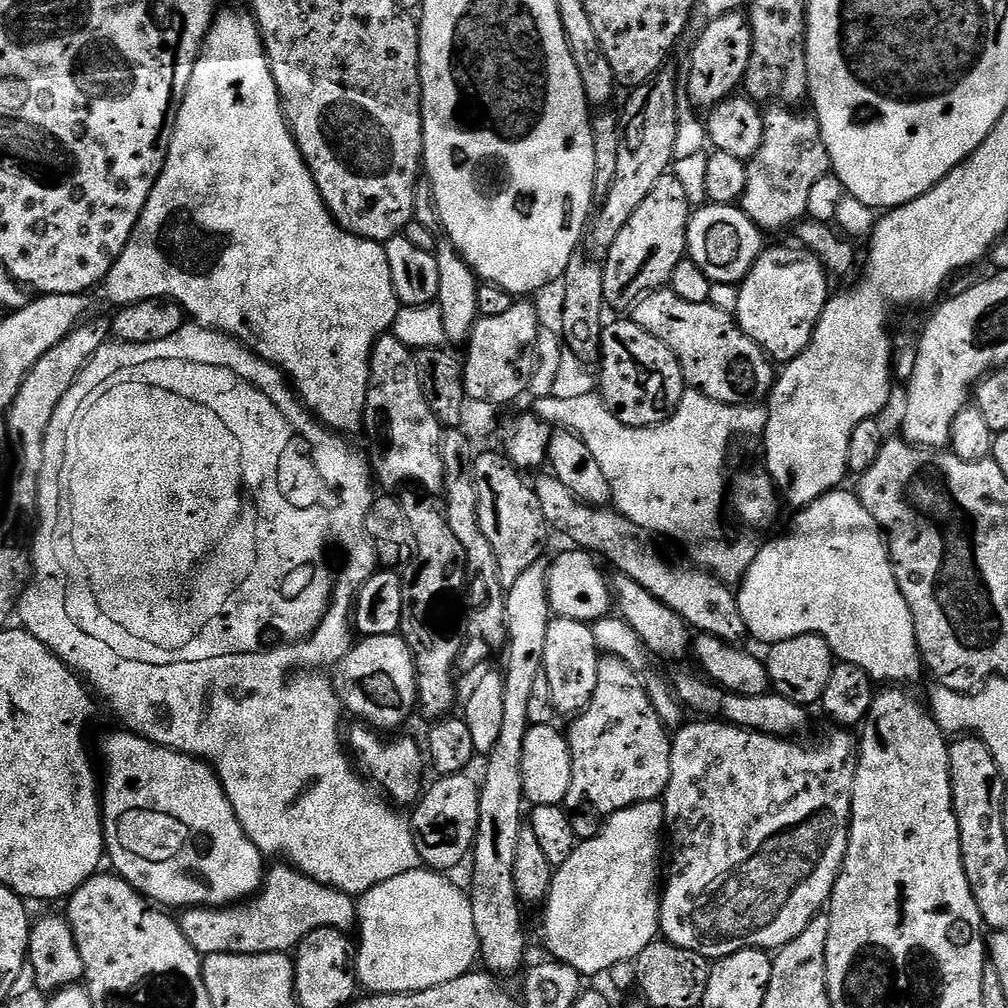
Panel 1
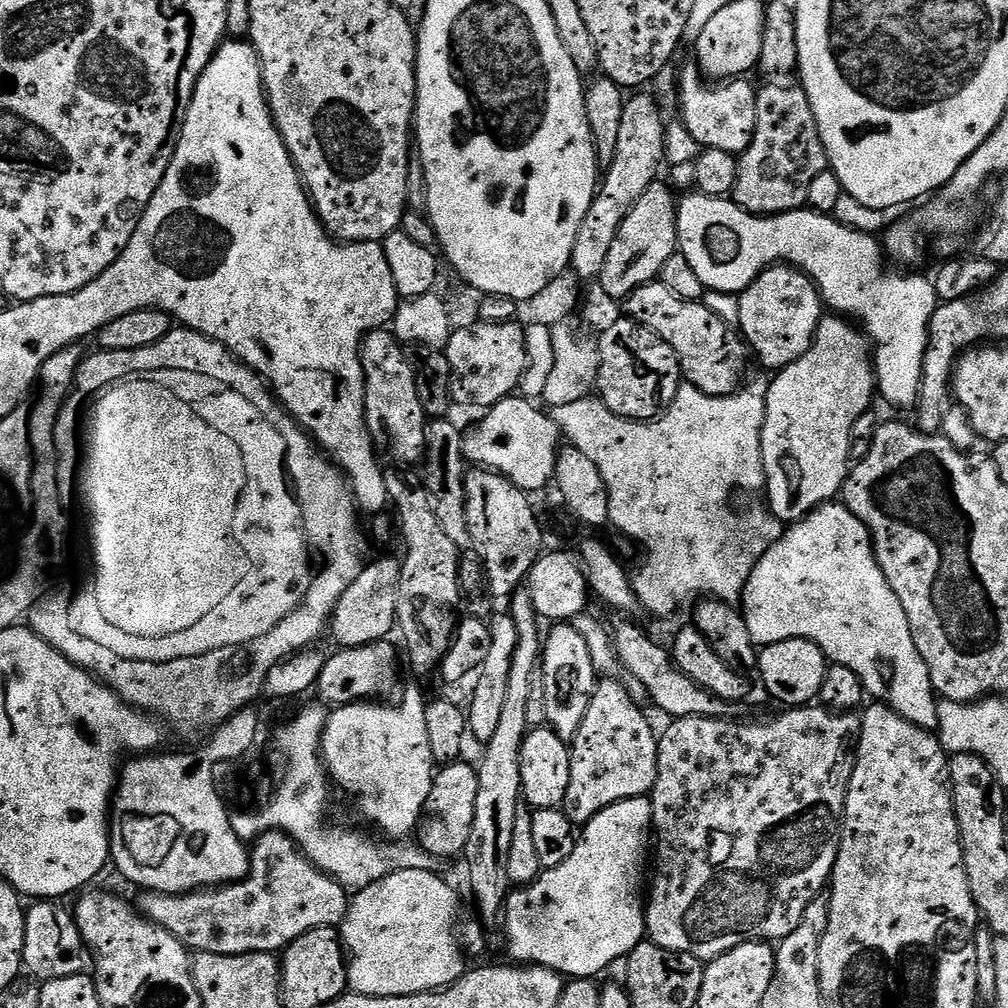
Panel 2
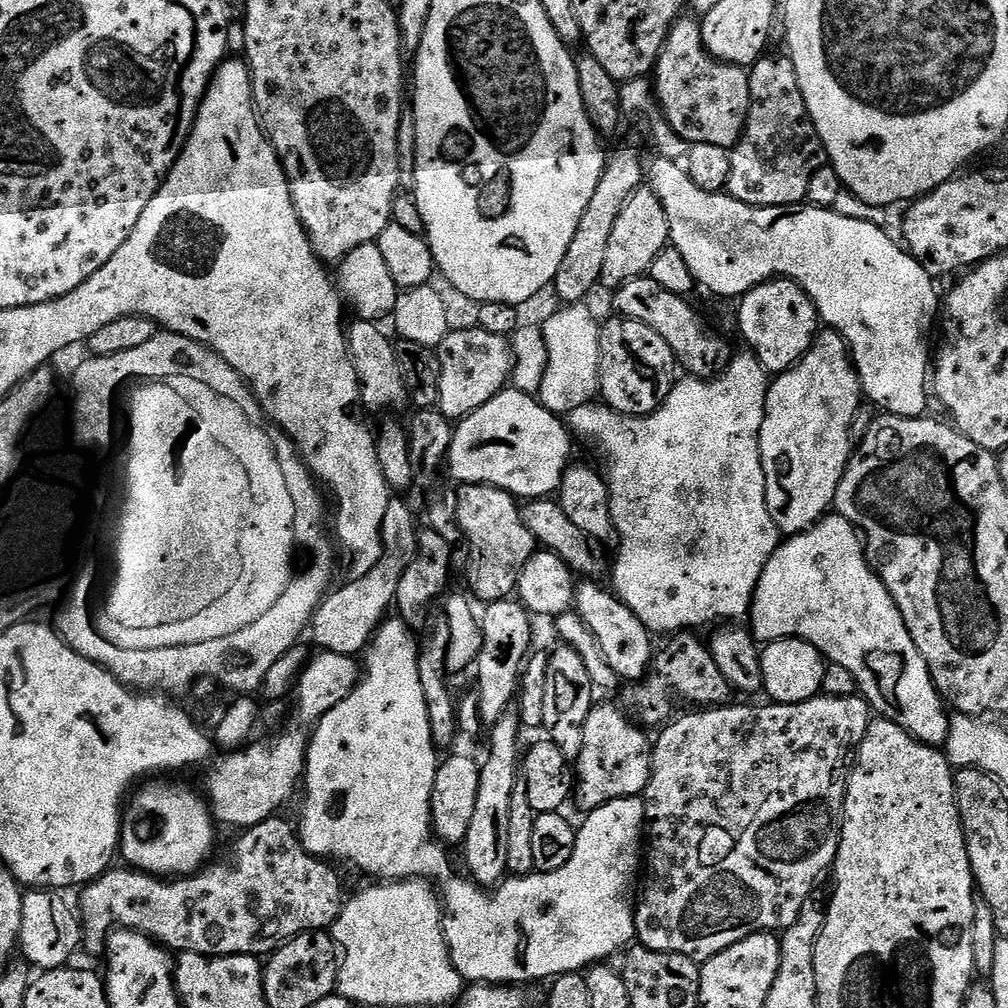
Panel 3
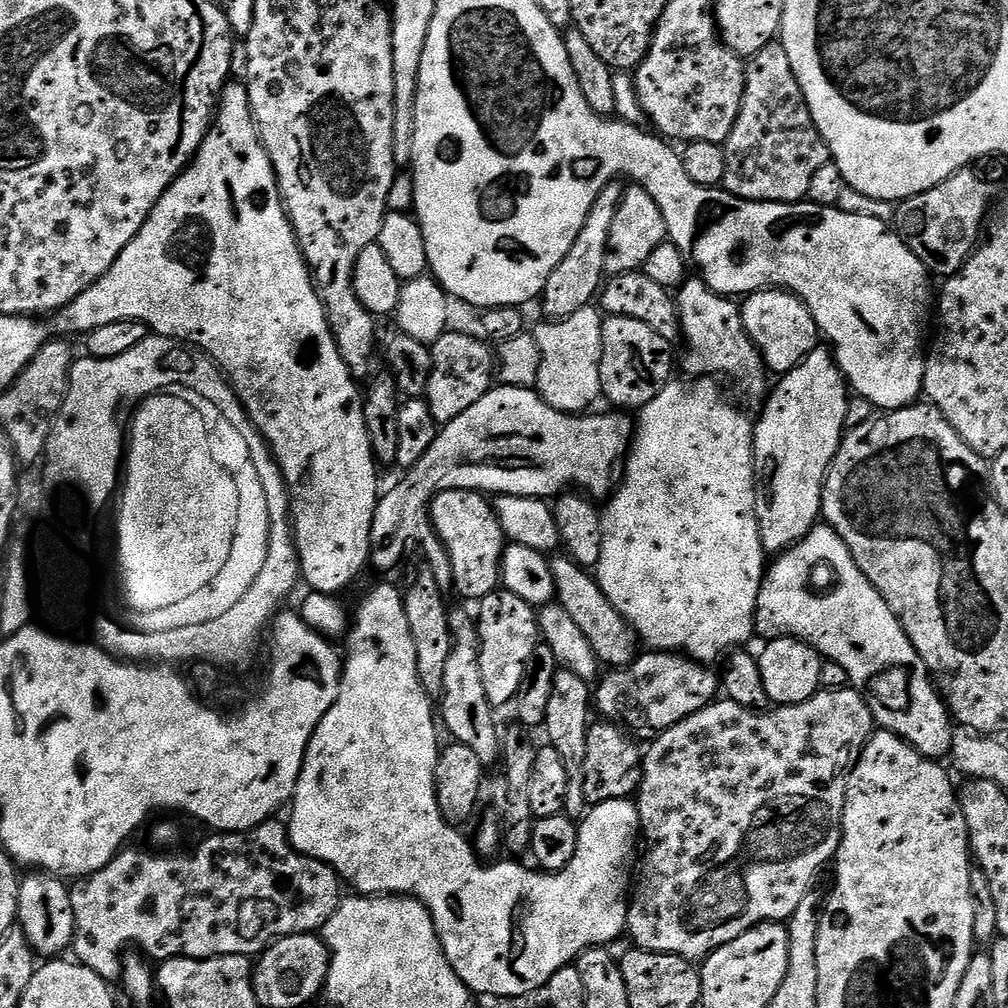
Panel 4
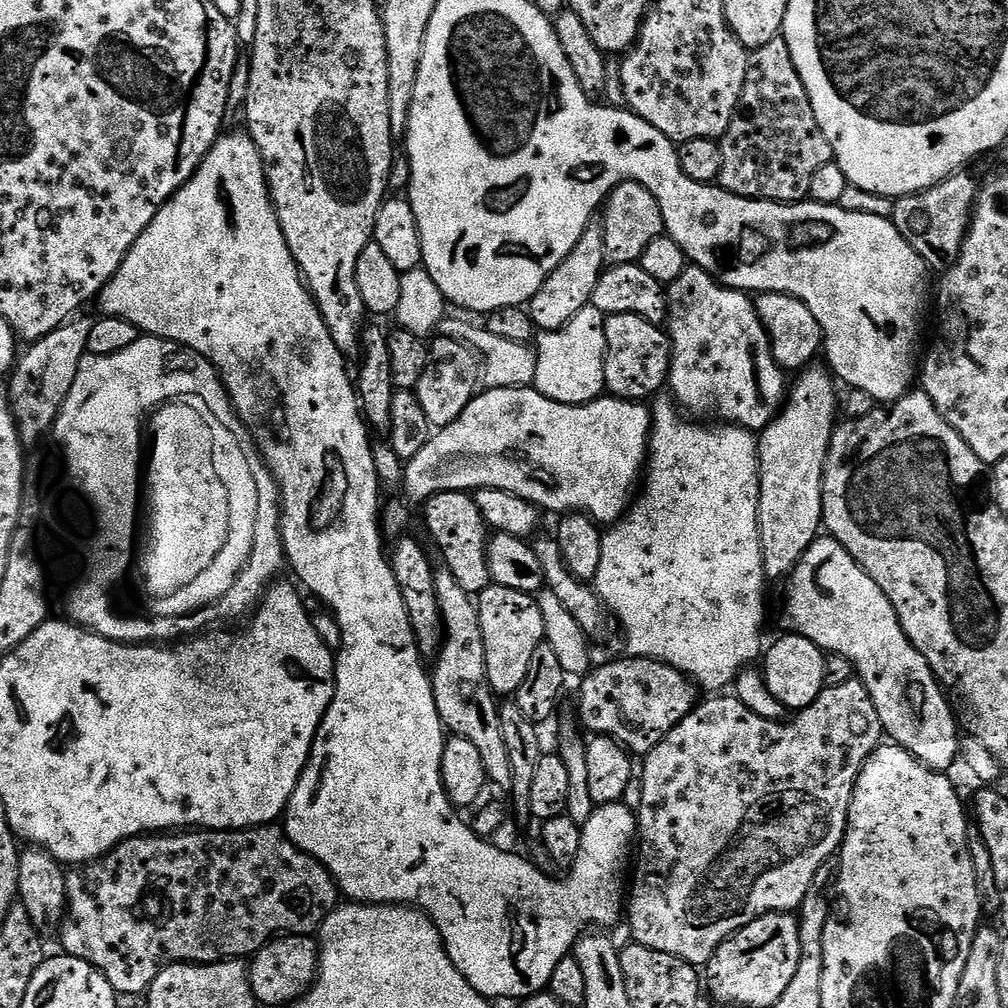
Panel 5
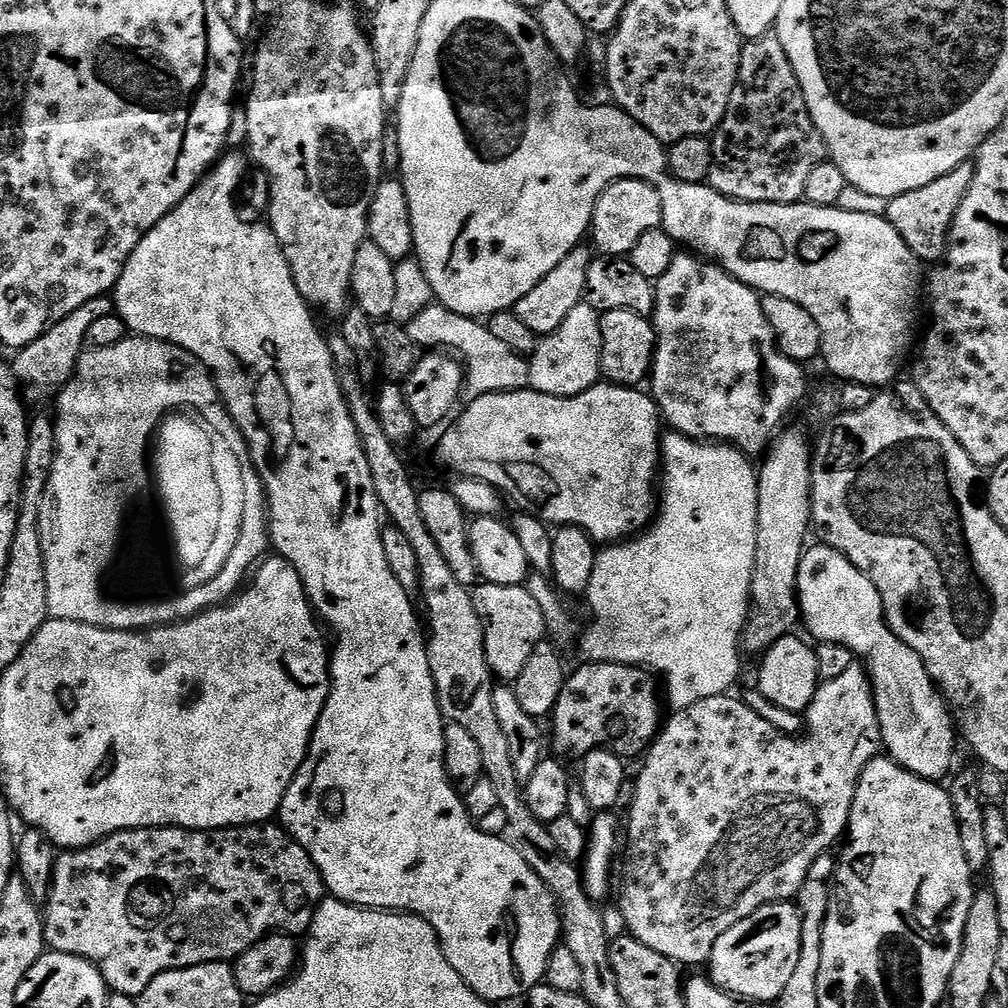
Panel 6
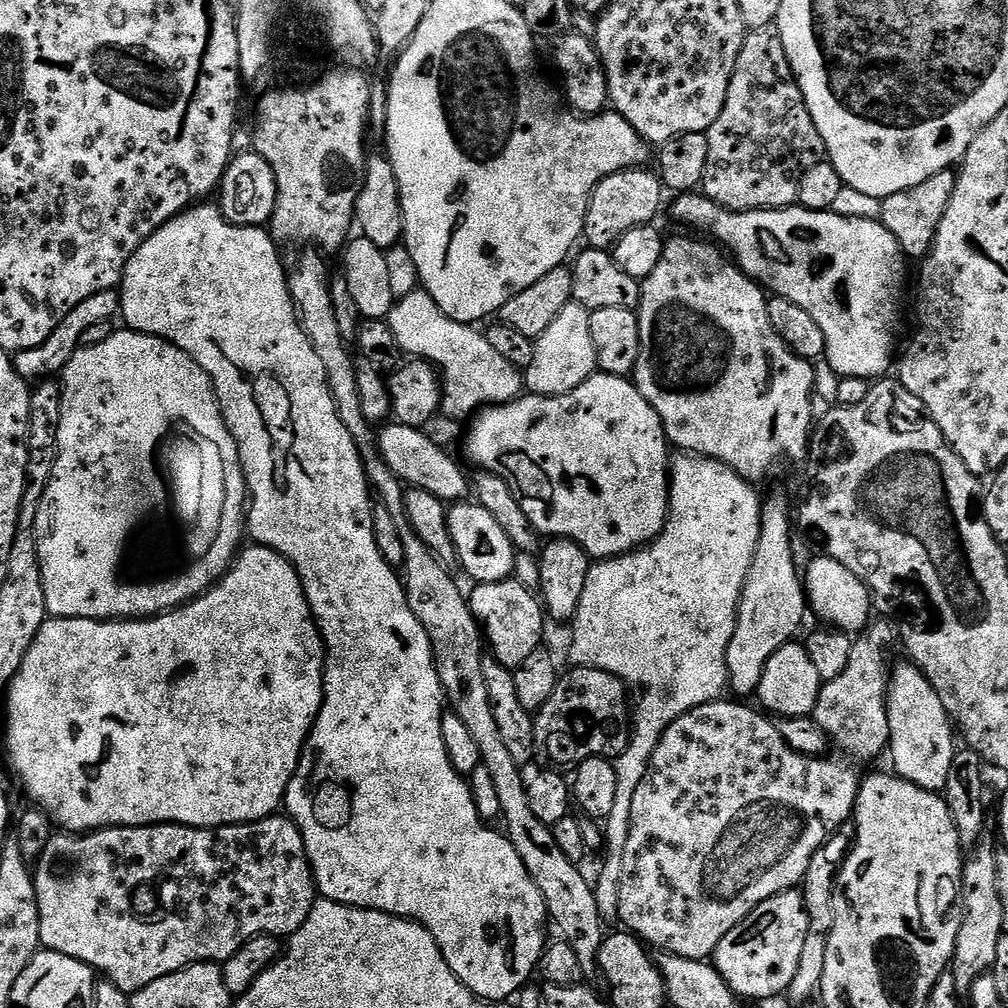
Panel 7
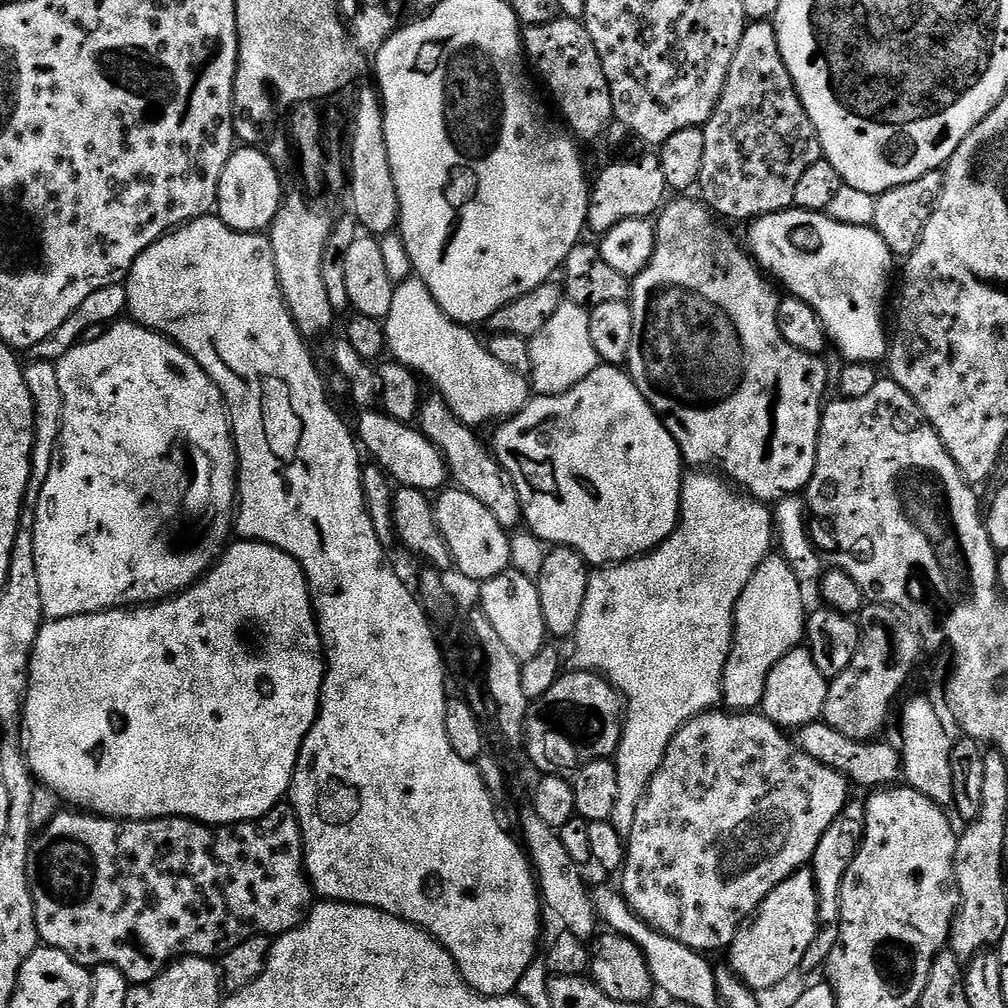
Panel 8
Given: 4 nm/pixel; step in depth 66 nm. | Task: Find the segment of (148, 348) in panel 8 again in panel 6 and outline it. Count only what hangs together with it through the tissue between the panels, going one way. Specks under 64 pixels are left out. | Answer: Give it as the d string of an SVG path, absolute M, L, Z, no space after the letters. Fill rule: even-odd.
M125 338L112 348L100 350L98 356L104 360L80 359L76 363L72 381L54 404L59 455L76 452L68 466L79 470L85 480L74 476L67 480L63 467L57 466L52 469L42 498L40 533L51 619L135 632L199 616L237 595L250 569L265 555L264 547L270 544L266 497L252 467L248 444L226 411L216 381L186 350L163 340ZM136 388L152 389L142 393L140 400L130 400ZM188 420L208 420L208 428ZM148 432L158 442L152 464L140 460ZM224 531L228 560L226 556L222 574L209 578L208 560L214 555L212 532ZM96 539L108 540L108 544L92 544Z

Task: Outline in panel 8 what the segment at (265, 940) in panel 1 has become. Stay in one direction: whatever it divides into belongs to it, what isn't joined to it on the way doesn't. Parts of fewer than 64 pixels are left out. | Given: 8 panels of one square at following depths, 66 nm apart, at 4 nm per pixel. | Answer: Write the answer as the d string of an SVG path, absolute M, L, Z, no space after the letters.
M284 802L277 804L270 814L260 820L246 820L243 824L220 827L185 820L182 816L164 816L161 820L111 820L108 816L97 816L83 810L60 810L45 828L39 829L28 849L28 885L38 934L47 947L62 950L71 960L85 966L114 966L122 970L124 977L133 985L150 982L164 967L186 956L212 958L215 952L229 952L252 936L281 936L304 923L304 917L314 904L314 893L304 867L304 839L300 834L300 824L296 821L295 810Z

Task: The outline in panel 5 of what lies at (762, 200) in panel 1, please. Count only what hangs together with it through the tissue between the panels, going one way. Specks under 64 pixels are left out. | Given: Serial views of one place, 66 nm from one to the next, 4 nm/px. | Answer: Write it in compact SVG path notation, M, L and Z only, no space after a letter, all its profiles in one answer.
M783 35L770 38L766 46L749 51L746 82L742 86L740 101L734 110L734 118L730 118L726 134L718 143L722 154L719 187L751 200L772 200L776 204L807 201L814 173L821 166L833 163L832 147L818 126L818 118L814 118L814 106L810 106L806 86L794 66L794 58L790 58L790 46Z

